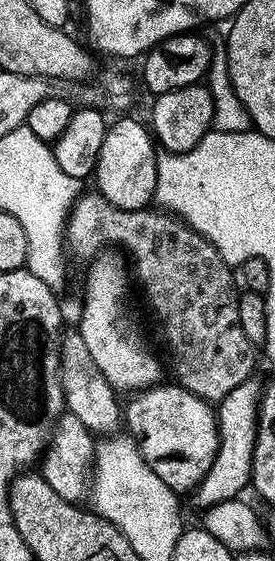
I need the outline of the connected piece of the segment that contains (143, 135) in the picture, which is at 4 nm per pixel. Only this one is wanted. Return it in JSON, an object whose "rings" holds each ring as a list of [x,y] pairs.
{"rings":[[[121,116],[117,123],[110,125],[103,136],[103,148],[99,148],[99,160],[95,171],[97,178],[96,189],[111,204],[115,204],[124,210],[143,210],[154,201],[157,193],[157,156],[158,147],[155,145],[155,139],[151,133],[150,127],[145,126],[136,117]]]}

